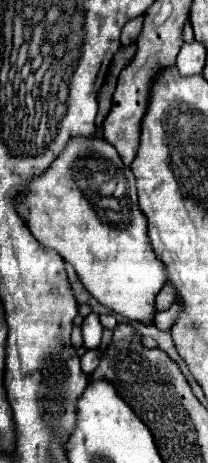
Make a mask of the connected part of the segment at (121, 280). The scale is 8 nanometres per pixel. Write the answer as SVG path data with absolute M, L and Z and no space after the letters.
M101 138L93 140L71 140L59 160L31 184L29 200L23 200L23 212L27 212L27 224L31 224L31 234L43 244L59 252L67 264L71 264L83 282L83 286L95 296L103 306L111 308L129 320L149 324L155 318L155 296L167 282L167 266L157 258L147 236L147 218L137 204L135 174L123 164L119 154L111 144Z

